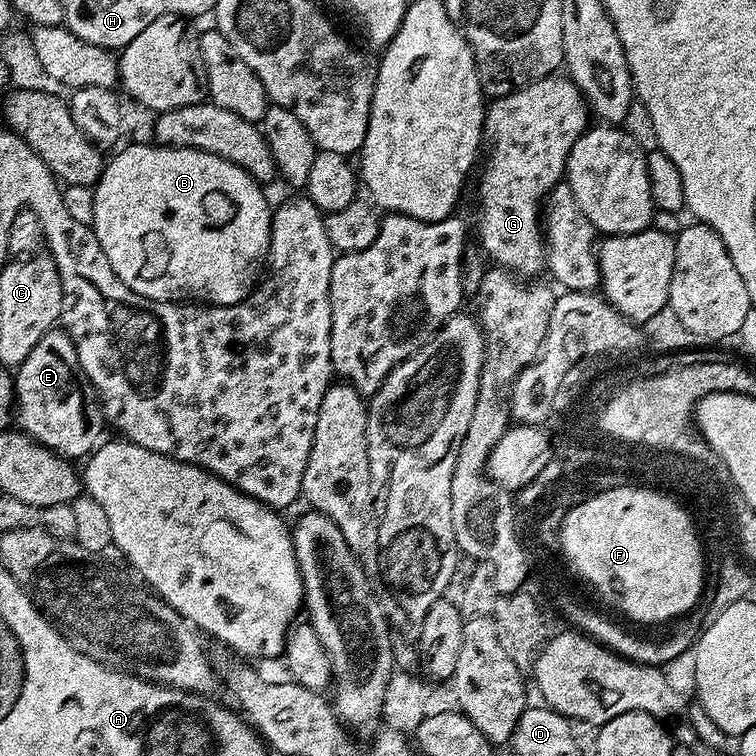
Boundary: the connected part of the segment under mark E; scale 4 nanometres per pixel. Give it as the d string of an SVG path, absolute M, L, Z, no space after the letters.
M55 326L42 334L38 344L30 350L28 355L14 372L15 405L14 424L26 436L31 436L39 444L46 445L53 452L75 460L74 458L87 457L105 435L106 421L104 418L104 405L101 397L91 388L89 381L80 368L80 359L76 353L74 342L68 337L63 327Z

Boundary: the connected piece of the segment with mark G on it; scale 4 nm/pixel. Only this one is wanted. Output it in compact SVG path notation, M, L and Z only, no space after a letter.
M553 74L551 76L543 76L541 80L530 82L526 86L522 86L518 90L514 90L505 96L495 97L487 105L484 114L484 134L485 137L492 136L492 145L488 148L488 161L484 164L484 173L480 176L480 244L484 247L486 255L492 259L493 265L508 269L509 272L515 272L521 278L536 278L541 271L546 268L546 245L544 242L544 234L542 231L542 205L547 201L548 195L552 193L553 188L565 179L566 169L568 166L568 155L574 146L574 142L578 142L581 134L588 131L590 127L590 107L588 101L578 90L578 86L573 80L568 79L564 74Z

